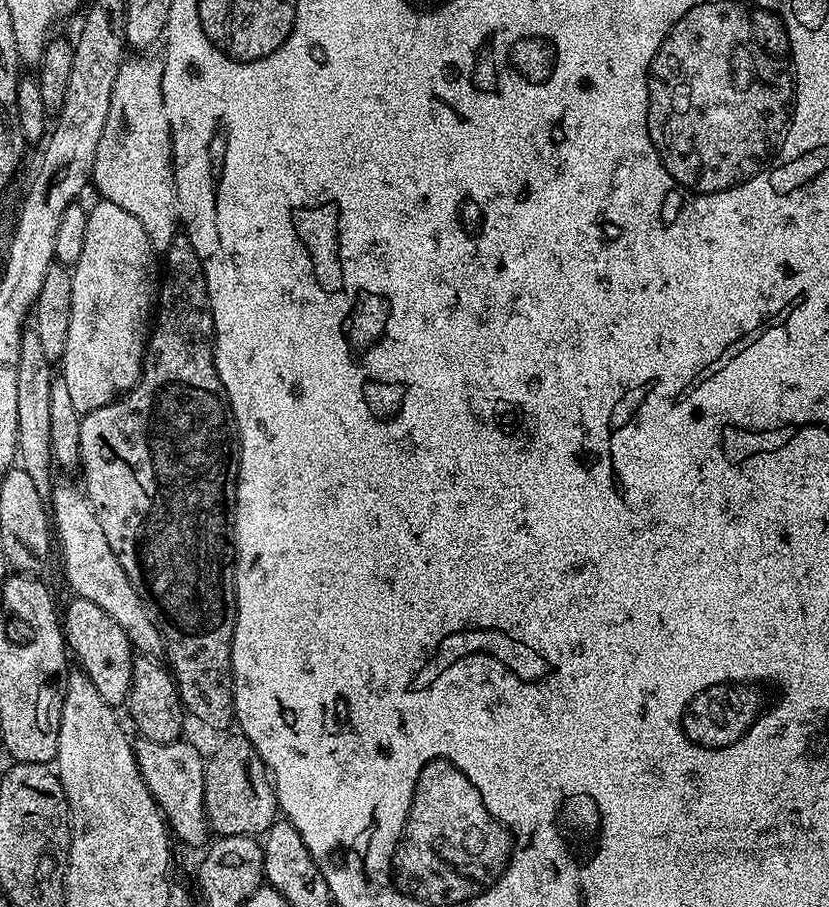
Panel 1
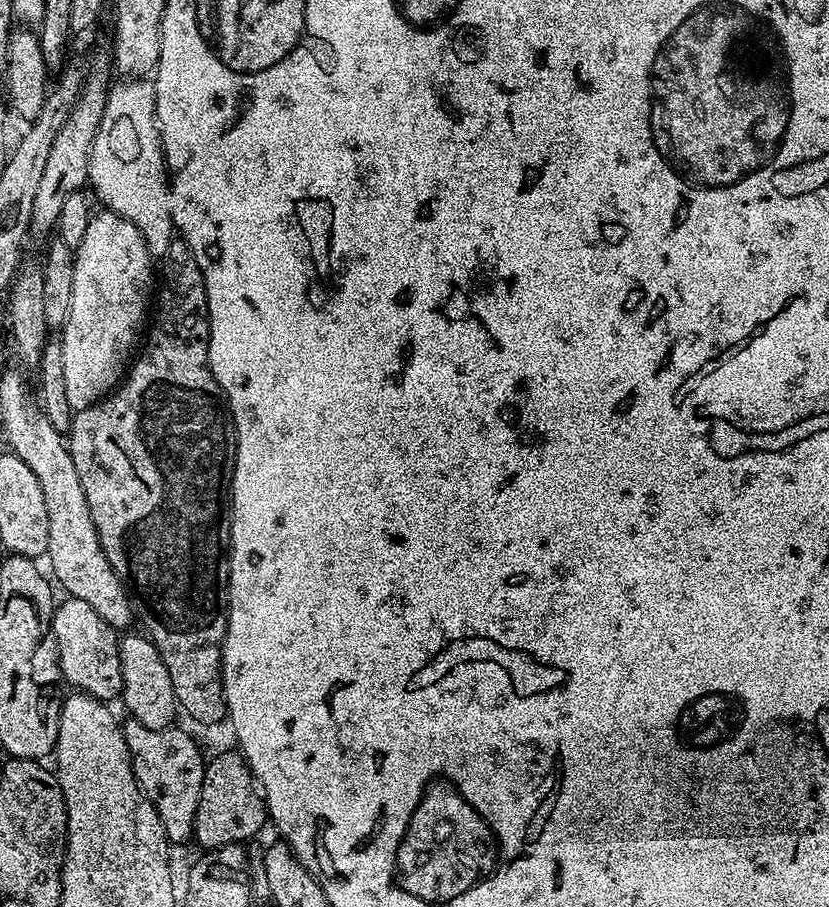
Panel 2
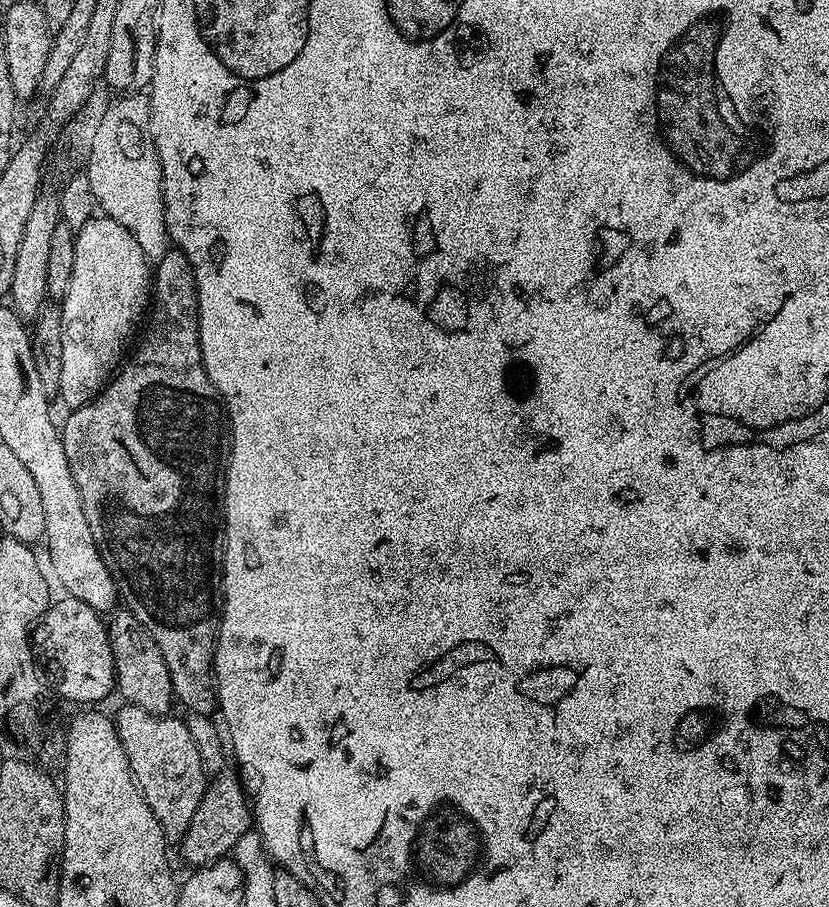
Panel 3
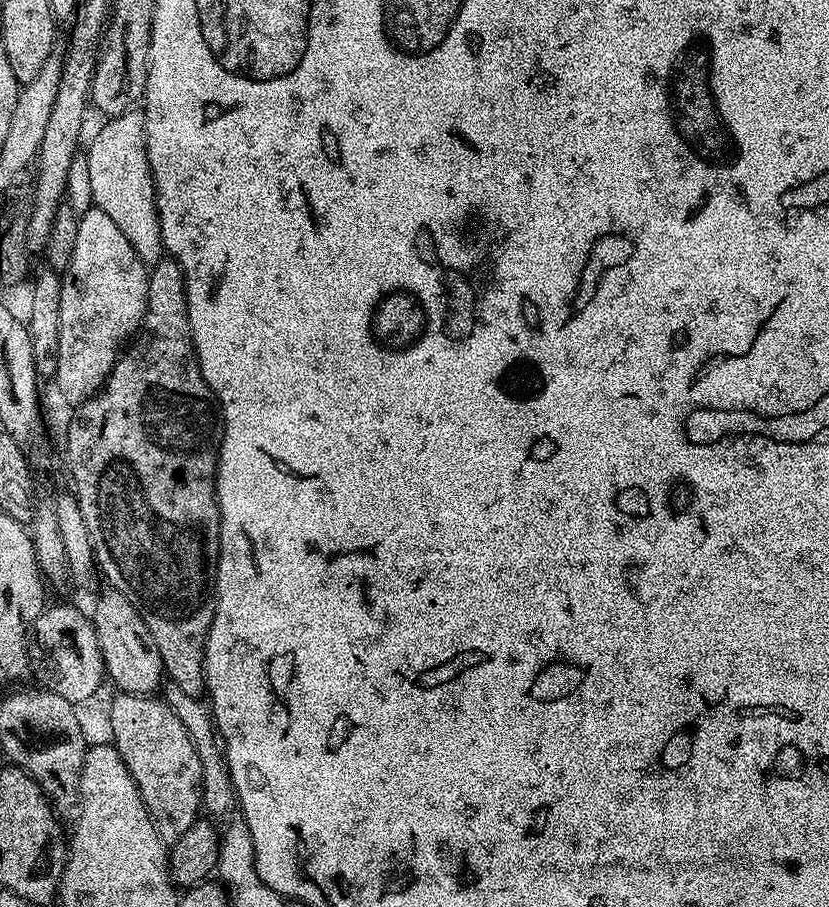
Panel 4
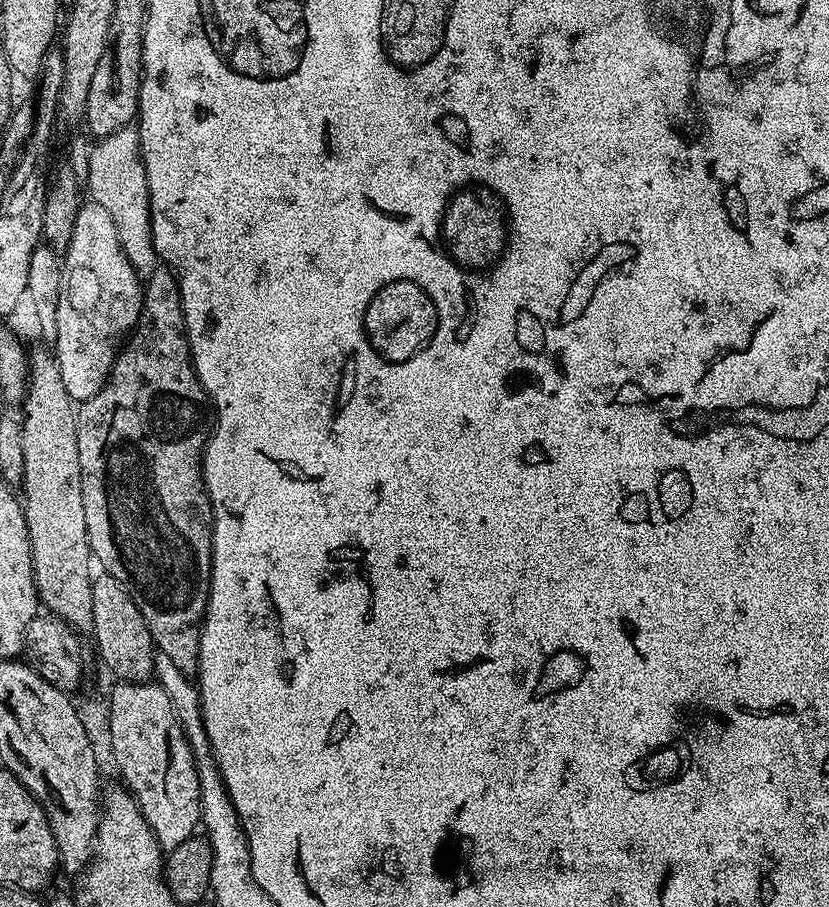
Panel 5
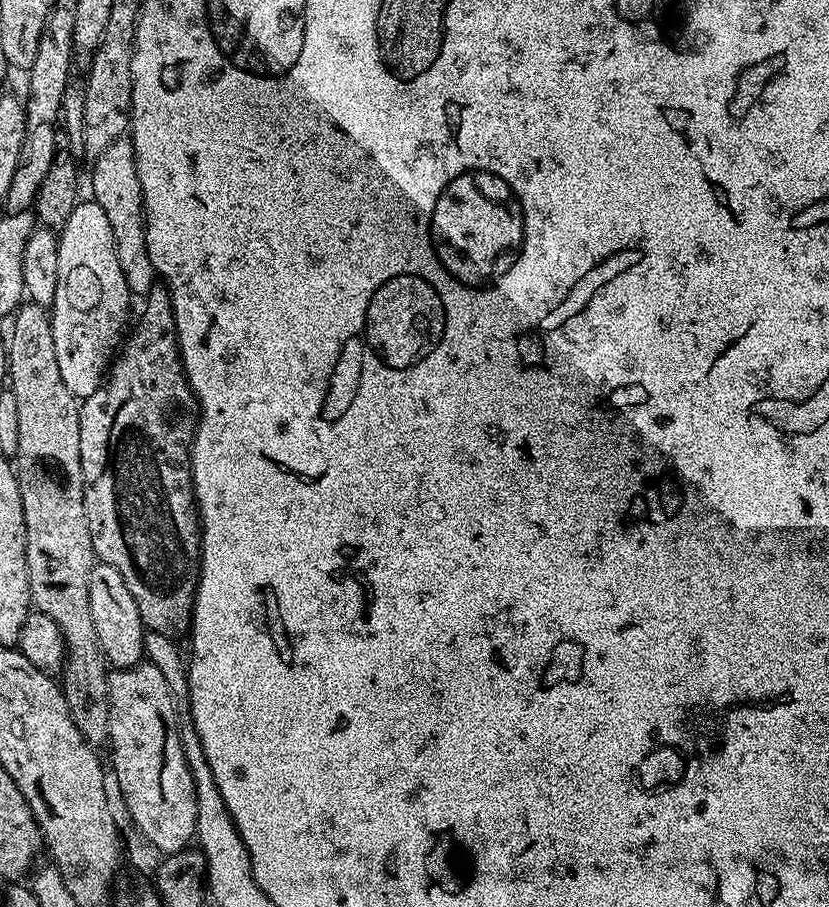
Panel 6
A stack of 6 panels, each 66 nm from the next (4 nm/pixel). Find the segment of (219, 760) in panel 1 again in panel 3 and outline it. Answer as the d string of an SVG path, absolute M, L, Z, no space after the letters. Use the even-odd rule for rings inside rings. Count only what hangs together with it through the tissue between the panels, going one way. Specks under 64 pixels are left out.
M231 770L217 772L204 789L204 797L190 818L186 834L178 841L184 860L193 869L204 868L215 860L225 859L235 849L238 838L242 838L253 827L254 817L246 789L237 773Z

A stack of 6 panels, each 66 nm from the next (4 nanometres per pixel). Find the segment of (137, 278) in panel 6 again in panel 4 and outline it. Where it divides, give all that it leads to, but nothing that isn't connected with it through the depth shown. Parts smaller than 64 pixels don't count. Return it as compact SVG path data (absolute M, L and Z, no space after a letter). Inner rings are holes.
M133 110L111 117L101 126L92 145L86 148L86 155L90 162L93 205L100 208L102 214L107 214L118 225L118 230L122 230L122 234L126 234L130 246L134 246L134 254L138 254L144 264L151 266L165 259L156 209L156 187L146 150L143 115Z

